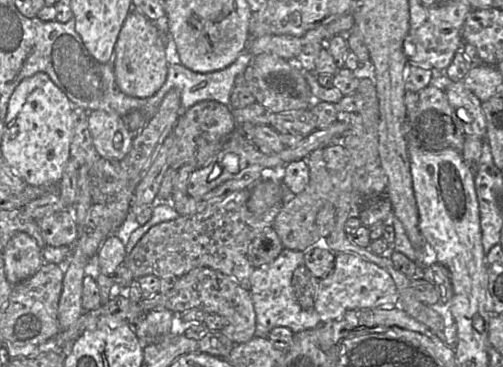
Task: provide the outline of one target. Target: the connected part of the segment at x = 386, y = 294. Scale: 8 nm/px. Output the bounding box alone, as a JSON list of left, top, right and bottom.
[315,254,399,322]

